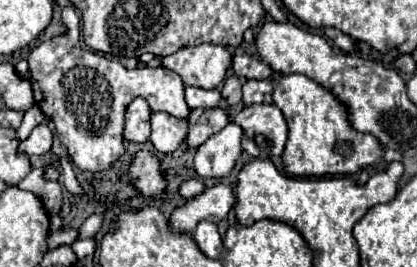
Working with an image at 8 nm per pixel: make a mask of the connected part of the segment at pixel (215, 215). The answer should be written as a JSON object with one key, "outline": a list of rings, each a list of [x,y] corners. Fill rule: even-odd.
{"outline":[[[217,184],[207,188],[201,196],[189,200],[185,206],[175,208],[171,216],[171,228],[175,232],[193,234],[201,220],[221,222],[227,218],[229,210],[235,206],[235,190],[227,184]]]}

